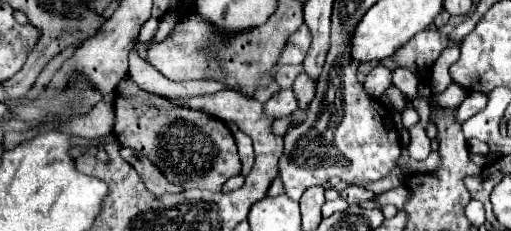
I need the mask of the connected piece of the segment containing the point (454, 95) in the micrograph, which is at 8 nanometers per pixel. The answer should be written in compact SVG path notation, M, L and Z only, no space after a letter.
M452 82L448 88L440 94L432 93L429 103L430 105L440 105L443 108L456 108L467 97L468 92L460 85Z

